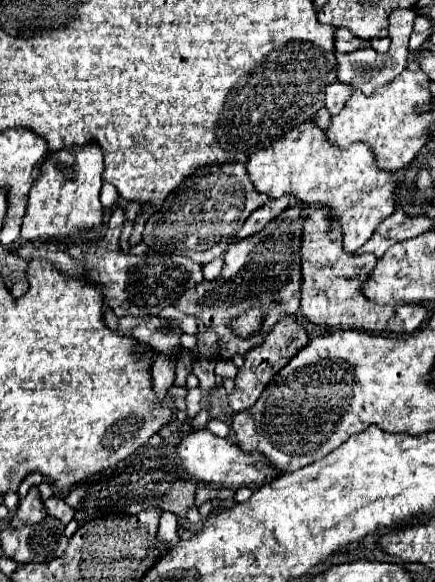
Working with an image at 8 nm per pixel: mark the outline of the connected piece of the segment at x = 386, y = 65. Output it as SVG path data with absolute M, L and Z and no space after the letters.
M361 48L349 54L339 54L339 80L351 84L363 94L371 96L379 86L385 86L397 72L397 58L379 54L373 48Z

